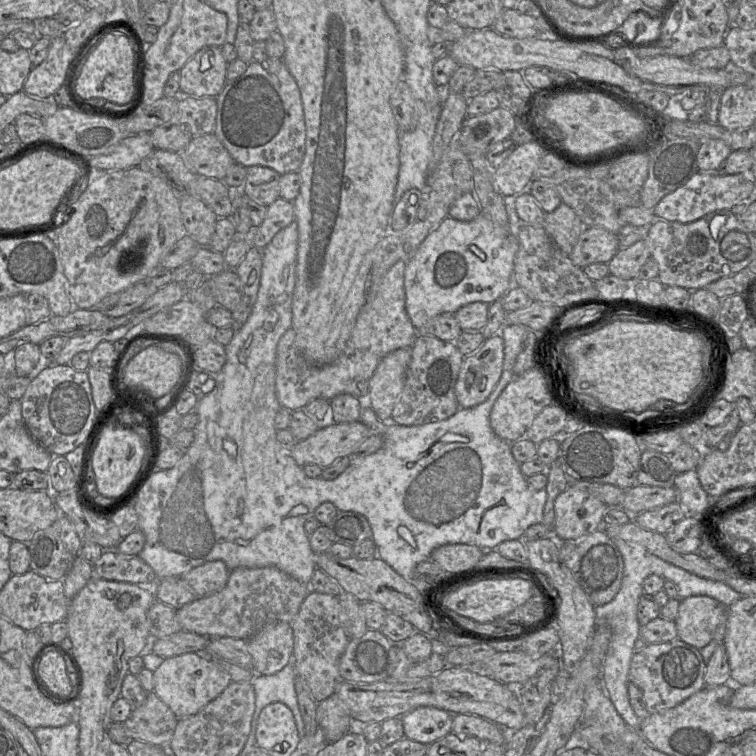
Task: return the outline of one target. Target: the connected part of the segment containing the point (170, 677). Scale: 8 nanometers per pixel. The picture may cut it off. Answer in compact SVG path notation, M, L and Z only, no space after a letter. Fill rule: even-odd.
M205 652L185 653L164 659L153 672L154 693L179 719L198 713L231 683L230 675L217 663L217 659Z

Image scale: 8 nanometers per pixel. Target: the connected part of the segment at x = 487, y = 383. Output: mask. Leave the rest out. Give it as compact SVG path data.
M500 332L464 358L455 383L460 408L472 408L488 399L501 378L503 363L504 341Z

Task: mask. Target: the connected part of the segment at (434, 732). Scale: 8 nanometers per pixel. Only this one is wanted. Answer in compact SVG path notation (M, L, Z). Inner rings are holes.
M420 706L401 717L404 737L430 745L451 733L454 714L431 706Z

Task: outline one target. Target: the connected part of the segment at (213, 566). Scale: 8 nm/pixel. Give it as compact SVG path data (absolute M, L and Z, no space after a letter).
M214 560L194 567L179 577L192 588L197 597L204 597L223 589L229 574L223 561Z

